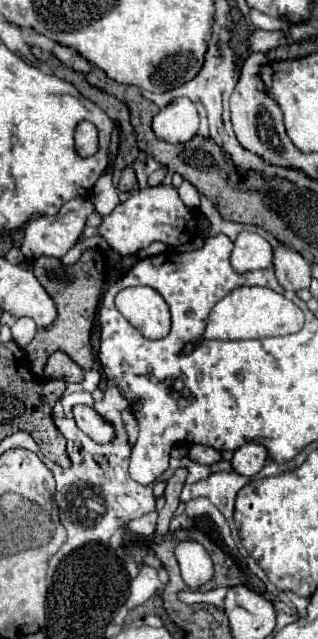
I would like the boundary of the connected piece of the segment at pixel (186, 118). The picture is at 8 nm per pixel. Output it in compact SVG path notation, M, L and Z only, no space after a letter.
M176 98L152 122L154 134L170 144L184 144L198 132L198 112L188 98Z

